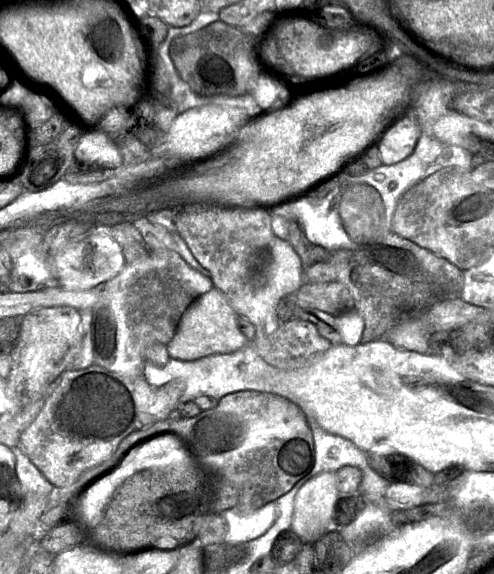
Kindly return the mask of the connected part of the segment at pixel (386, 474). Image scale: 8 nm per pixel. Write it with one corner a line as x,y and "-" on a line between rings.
366,453
369,466
390,484
434,485
435,474
399,453

